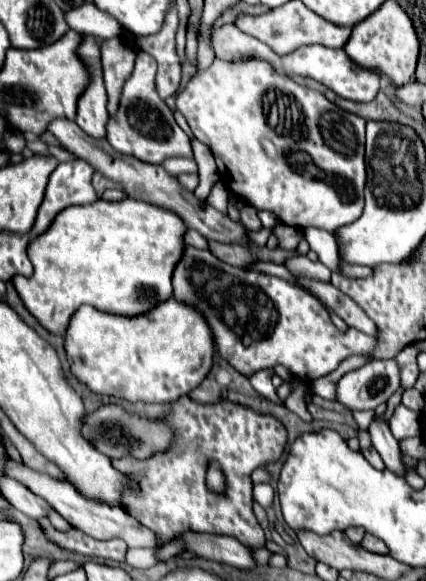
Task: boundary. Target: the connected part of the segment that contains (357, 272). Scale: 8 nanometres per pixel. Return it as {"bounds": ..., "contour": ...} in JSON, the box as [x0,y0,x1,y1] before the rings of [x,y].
{"bounds":[340,259,373,278],"contour":[[[340,259],[340,274],[349,278],[366,278],[372,276],[373,268],[361,265],[350,265]]]}

